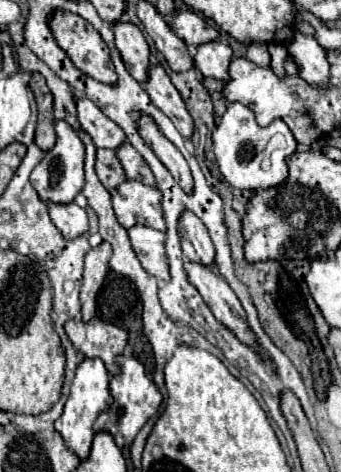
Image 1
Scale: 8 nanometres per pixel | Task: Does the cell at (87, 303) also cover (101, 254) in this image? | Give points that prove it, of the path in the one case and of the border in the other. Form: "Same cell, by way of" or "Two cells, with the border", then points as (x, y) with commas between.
Same cell, by way of (89, 283)

